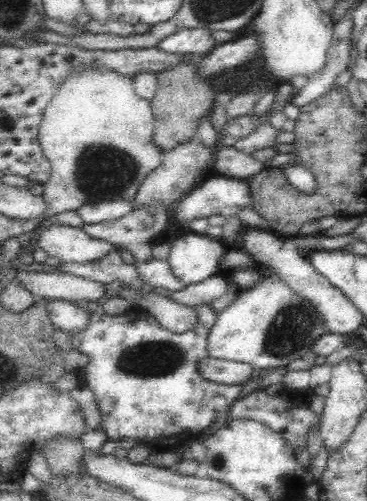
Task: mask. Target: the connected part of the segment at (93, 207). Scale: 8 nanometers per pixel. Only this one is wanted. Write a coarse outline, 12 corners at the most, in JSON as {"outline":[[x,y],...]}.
{"outline":[[133,199],[82,204],[77,213],[86,225],[120,219]]}

